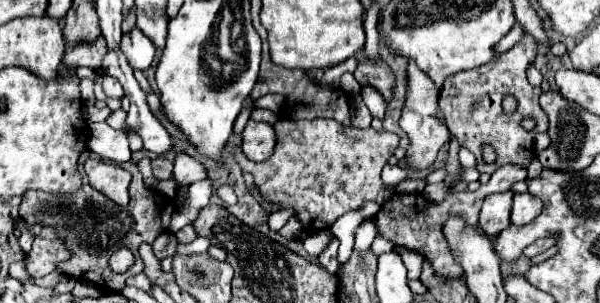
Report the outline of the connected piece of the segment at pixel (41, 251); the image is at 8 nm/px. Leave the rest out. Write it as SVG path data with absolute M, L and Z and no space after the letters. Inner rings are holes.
M43 226L41 234L35 236L33 248L27 256L27 272L33 278L41 278L53 272L59 262L69 260L69 258L71 258L71 250L67 250L65 242L55 232L55 228Z

